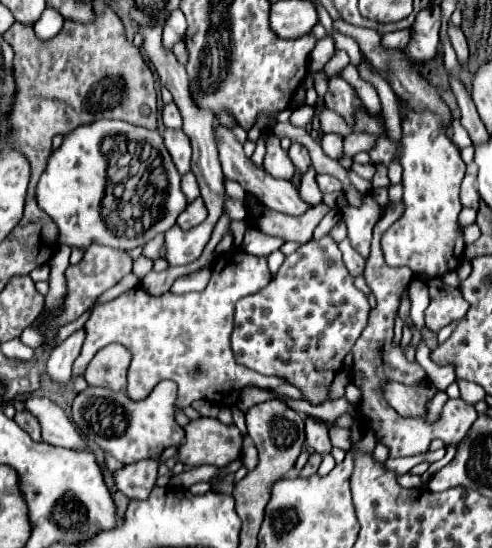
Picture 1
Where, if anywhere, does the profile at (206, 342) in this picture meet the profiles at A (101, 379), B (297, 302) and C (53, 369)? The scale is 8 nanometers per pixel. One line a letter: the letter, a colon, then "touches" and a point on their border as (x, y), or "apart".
A: touches (122, 346)
B: touches (234, 313)
C: touches (79, 352)

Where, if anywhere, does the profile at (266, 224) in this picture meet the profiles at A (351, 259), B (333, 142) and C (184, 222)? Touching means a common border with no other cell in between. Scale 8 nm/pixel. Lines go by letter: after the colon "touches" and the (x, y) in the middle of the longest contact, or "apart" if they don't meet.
A: apart
B: apart
C: apart

